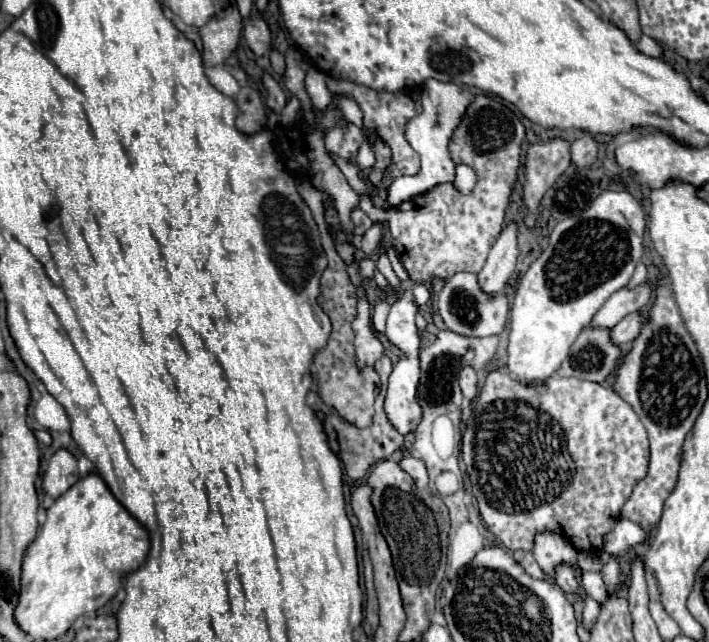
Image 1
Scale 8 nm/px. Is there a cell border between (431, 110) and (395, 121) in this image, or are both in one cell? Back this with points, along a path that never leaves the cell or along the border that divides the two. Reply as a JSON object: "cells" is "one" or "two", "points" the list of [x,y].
{"cells":"two","points":[[399,175],[412,176],[416,175],[420,170],[420,158],[416,151],[412,149],[405,136],[405,128],[408,121],[421,113],[419,99]]}

